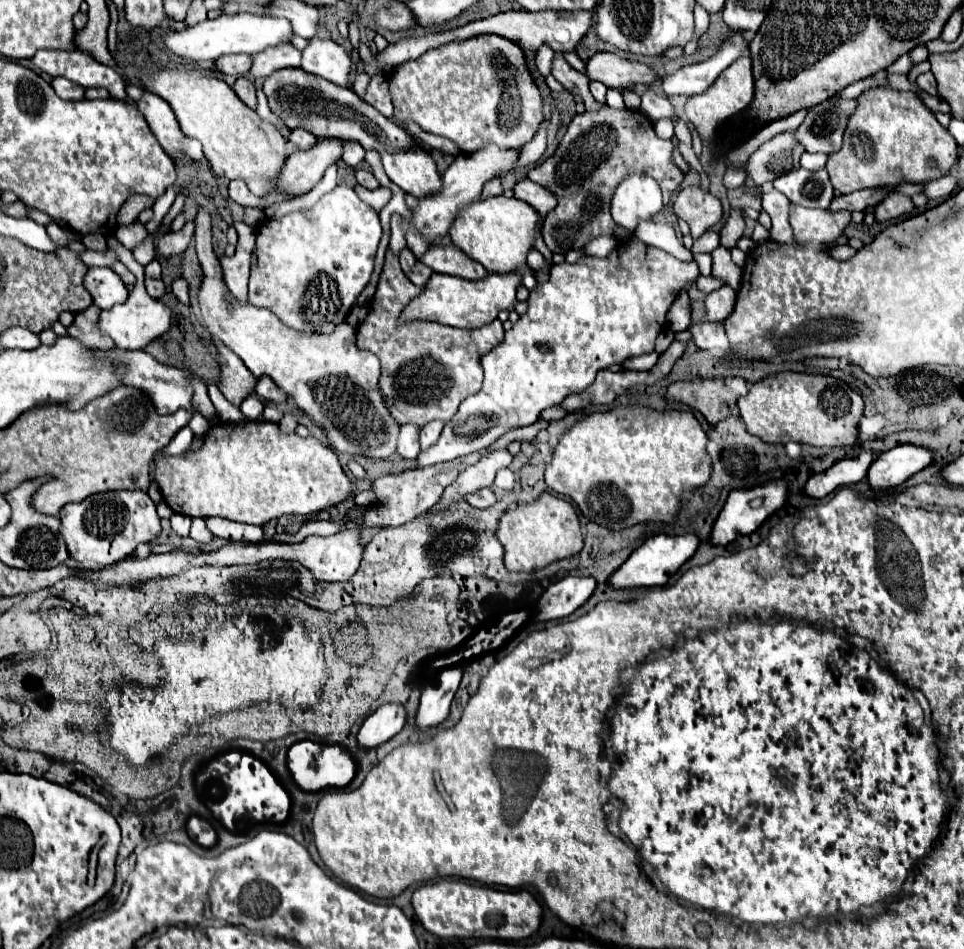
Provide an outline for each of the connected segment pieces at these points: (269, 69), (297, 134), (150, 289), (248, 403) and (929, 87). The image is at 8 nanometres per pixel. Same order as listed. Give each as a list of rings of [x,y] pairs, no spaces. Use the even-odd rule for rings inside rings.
[[[289,43],[275,45],[275,47],[267,47],[265,51],[253,55],[251,75],[255,79],[257,77],[269,77],[277,69],[283,69],[283,67],[299,67],[299,65],[301,65],[301,51],[297,51]]]
[[[293,129],[289,133],[289,141],[295,143],[299,149],[309,149],[309,147],[313,147],[317,143],[317,137],[313,133],[305,131],[305,129]]]
[[[145,277],[145,289],[147,289],[147,293],[153,299],[161,299],[163,293],[165,293],[165,285],[163,285],[161,279],[149,279],[149,277]]]
[[[247,397],[247,399],[243,399],[239,409],[245,415],[245,419],[257,419],[263,413],[263,403],[257,397]]]
[[[921,73],[921,75],[917,77],[917,85],[919,85],[923,91],[927,91],[929,95],[937,97],[937,89],[935,89],[935,77],[933,77],[933,73]]]

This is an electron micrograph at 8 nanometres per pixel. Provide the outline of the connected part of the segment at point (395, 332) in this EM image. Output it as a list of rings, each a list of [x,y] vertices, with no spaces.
[[[387,249],[385,265],[379,275],[379,285],[369,315],[357,327],[357,347],[375,353],[381,361],[381,393],[391,407],[391,415],[401,423],[415,423],[419,427],[433,419],[449,421],[459,403],[477,393],[483,385],[481,357],[503,341],[505,329],[499,319],[479,329],[455,329],[429,321],[411,321],[399,325],[397,319],[403,307],[421,293],[399,267],[397,257]]]

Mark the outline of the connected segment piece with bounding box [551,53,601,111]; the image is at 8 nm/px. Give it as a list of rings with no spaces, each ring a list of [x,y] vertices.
[[[561,53],[555,55],[555,59],[553,59],[553,71],[551,71],[551,73],[553,73],[553,77],[555,77],[563,87],[567,87],[571,93],[575,93],[575,95],[579,95],[579,97],[583,99],[587,111],[597,111],[597,109],[601,107],[599,101],[595,101],[595,99],[589,95],[589,81],[583,79],[583,75],[581,75],[579,71],[575,71],[575,69],[561,57]]]

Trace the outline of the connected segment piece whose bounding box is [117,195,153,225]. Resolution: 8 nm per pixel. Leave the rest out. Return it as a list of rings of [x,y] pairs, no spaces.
[[[133,195],[133,197],[121,207],[121,211],[119,211],[119,215],[117,215],[117,223],[119,223],[119,225],[131,225],[131,223],[135,223],[135,221],[137,221],[137,215],[139,215],[143,209],[147,209],[147,207],[153,207],[151,199]]]

